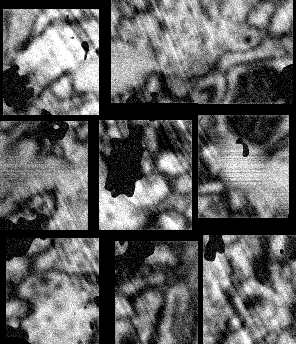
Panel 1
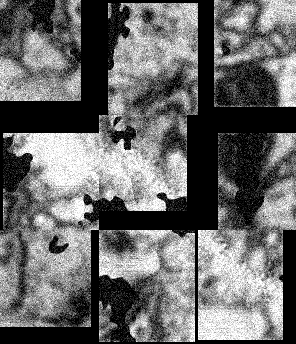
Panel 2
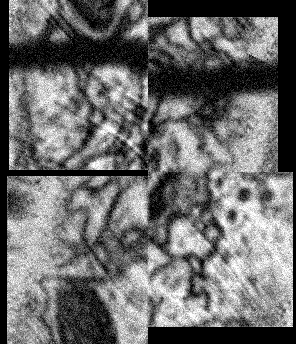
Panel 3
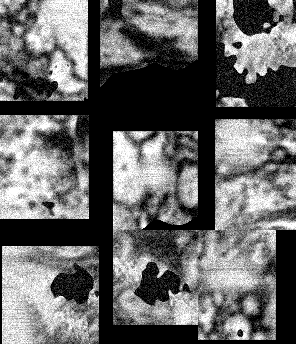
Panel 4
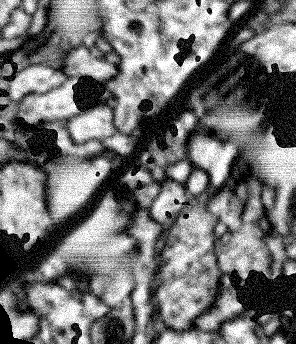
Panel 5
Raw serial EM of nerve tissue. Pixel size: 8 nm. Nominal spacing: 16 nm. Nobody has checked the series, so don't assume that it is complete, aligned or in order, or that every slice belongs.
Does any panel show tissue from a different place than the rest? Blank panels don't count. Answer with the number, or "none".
none

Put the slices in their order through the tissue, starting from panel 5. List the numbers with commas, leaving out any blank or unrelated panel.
5, 4, 3, 2, 1

